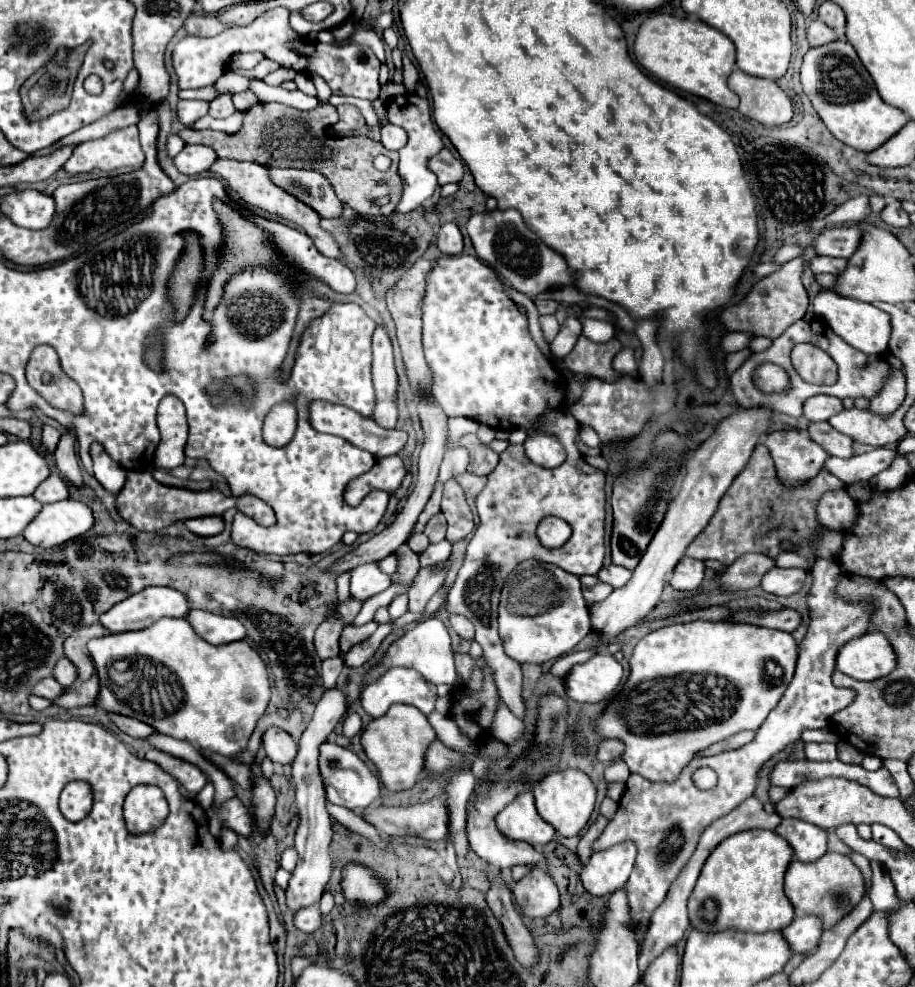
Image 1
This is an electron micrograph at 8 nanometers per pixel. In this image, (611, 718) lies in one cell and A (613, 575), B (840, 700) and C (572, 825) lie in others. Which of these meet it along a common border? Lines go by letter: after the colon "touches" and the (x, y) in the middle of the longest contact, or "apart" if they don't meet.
A: apart
B: touches (785, 689)
C: apart

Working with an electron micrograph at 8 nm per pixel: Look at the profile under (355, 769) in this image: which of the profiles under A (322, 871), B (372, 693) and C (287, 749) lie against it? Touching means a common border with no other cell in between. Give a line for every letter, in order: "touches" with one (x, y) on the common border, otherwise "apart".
A: touches (320, 770)
B: apart
C: apart

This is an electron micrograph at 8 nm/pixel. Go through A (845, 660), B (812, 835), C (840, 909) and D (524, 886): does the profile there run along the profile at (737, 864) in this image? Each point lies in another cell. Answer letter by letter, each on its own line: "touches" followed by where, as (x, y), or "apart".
A: apart
B: touches (786, 841)
C: touches (784, 888)
D: apart

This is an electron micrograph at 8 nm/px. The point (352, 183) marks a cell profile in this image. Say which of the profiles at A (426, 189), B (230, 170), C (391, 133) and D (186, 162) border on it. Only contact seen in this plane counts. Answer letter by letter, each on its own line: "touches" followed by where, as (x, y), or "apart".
A: touches (401, 181)
B: touches (242, 161)
C: touches (388, 149)
D: touches (205, 146)

